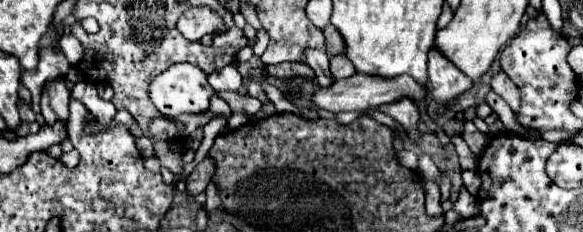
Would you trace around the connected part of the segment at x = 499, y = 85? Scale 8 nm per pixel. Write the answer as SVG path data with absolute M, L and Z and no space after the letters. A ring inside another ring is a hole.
M498 72L498 74L492 78L490 86L492 86L492 90L494 90L498 96L502 96L502 98L508 102L508 106L510 106L513 111L518 110L518 88L514 86L514 82L510 82L510 78L506 78L504 72Z

